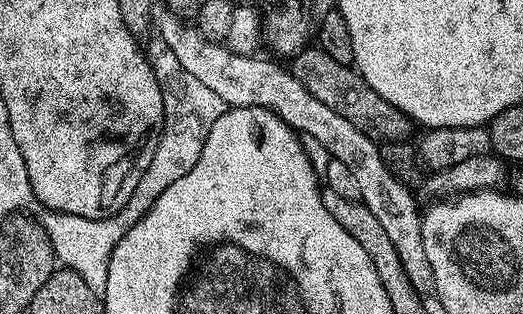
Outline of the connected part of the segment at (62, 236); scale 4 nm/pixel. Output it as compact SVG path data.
M164 48L153 57L155 77L163 92L163 131L159 134L159 142L153 151L153 159L141 175L141 183L137 183L135 194L127 200L113 217L103 221L90 221L68 213L48 212L45 217L45 228L51 236L55 248L55 256L60 266L77 271L85 283L89 283L89 291L99 289L99 285L107 283L107 268L119 240L131 230L140 219L153 207L155 200L169 187L169 183L177 183L189 171L193 171L193 163L201 159L201 147L205 147L205 139L210 125L225 112L225 106L213 93L181 63L177 63L177 55Z

